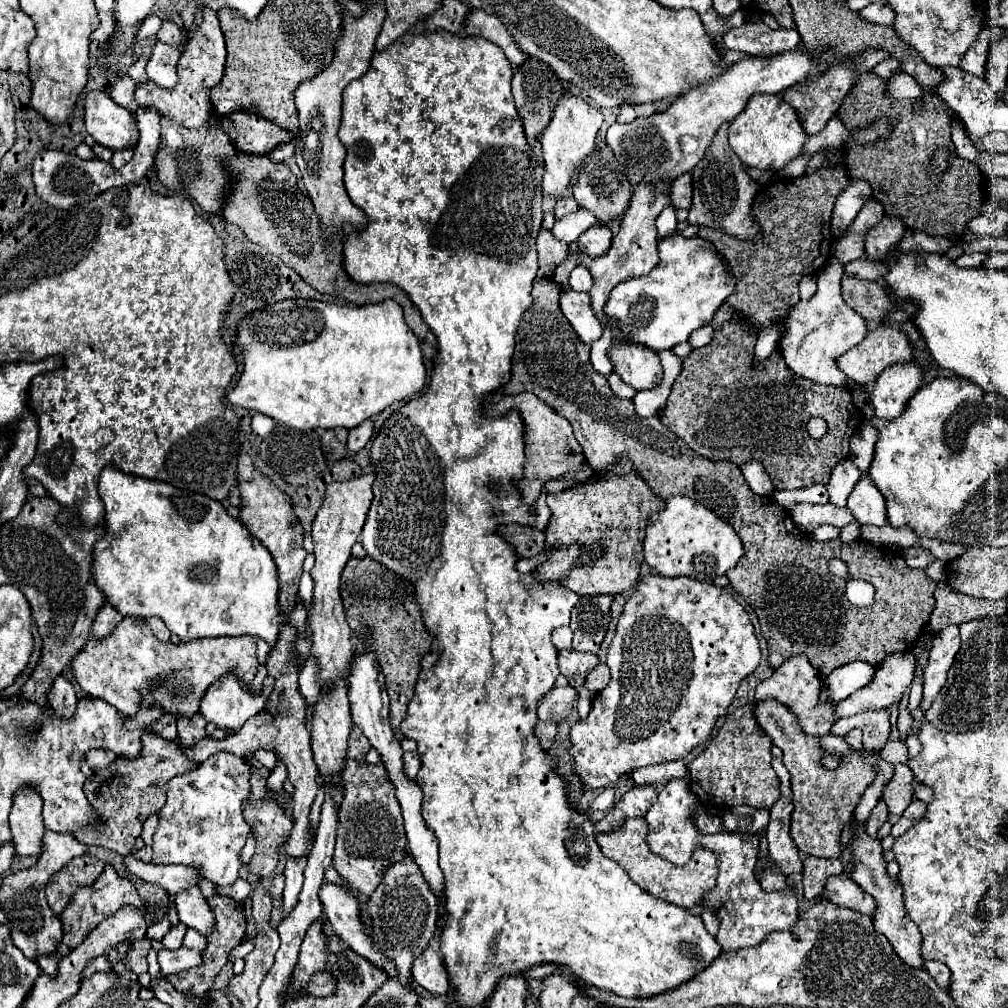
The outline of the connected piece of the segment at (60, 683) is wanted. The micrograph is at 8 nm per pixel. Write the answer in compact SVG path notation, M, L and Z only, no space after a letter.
M56 677L56 685L52 685L52 693L48 695L48 699L50 699L50 705L52 705L54 713L60 719L74 717L78 697L76 697L76 691L74 691L72 683L68 683L64 677Z

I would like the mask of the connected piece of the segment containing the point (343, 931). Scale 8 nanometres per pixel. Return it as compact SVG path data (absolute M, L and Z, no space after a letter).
M324 883L320 887L320 901L324 905L324 915L328 917L332 931L342 941L346 941L352 951L356 951L376 967L382 967L386 973L390 973L390 977L398 975L396 965L386 959L380 947L370 939L370 935L364 933L364 925L360 921L360 905L356 897L334 883Z

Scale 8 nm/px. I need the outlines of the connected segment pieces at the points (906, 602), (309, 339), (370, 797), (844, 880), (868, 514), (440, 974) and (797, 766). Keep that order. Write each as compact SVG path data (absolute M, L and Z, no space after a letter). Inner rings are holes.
M536 279L534 289L532 289L532 307L522 315L522 321L516 331L516 351L514 351L514 369L510 381L500 389L504 395L518 395L518 393L532 393L538 399L542 399L548 407L552 407L556 413L566 417L570 425L574 427L574 435L578 443L584 449L586 463L596 473L608 471L616 461L626 457L636 475L642 477L654 495L662 499L670 499L674 495L686 495L696 501L700 501L704 507L714 511L718 517L726 519L732 523L734 531L740 535L744 543L744 557L740 563L726 573L730 579L730 585L744 597L748 605L758 615L762 635L768 643L770 651L770 665L772 669L780 667L784 659L792 655L808 655L812 667L820 671L822 677L830 675L836 667L862 659L868 661L870 665L878 665L884 661L888 653L904 653L912 651L916 647L918 637L928 625L928 617L934 611L934 589L936 583L924 575L922 569L910 569L900 553L884 551L880 547L874 547L870 543L854 541L854 543L844 543L842 539L832 539L832 541L816 541L808 533L800 531L790 517L790 511L780 507L774 497L760 497L754 495L738 469L738 465L730 461L708 461L700 455L696 455L688 445L684 445L678 435L674 435L668 427L662 425L658 417L640 417L634 409L634 401L620 401L612 393L608 381L604 375L596 373L596 369L590 363L588 351L590 347L580 341L580 337L574 333L572 325L560 311L560 297L562 287L552 279ZM828 559L844 559L848 565L848 577L850 579L862 579L868 581L876 587L876 597L870 607L854 607L846 595L844 595L844 585L846 581L838 575L832 575L828 571Z
M310 299L282 301L244 317L238 327L238 343L244 353L244 371L236 387L228 393L228 401L234 407L260 411L274 421L300 431L316 427L354 429L394 401L418 393L426 383L420 339L406 325L402 307L392 299L344 307Z
M346 759L342 779L344 801L338 813L338 835L332 865L354 891L360 895L370 895L382 883L388 867L402 861L402 851L404 857L408 855L406 833L402 827L404 821L392 783L388 783L388 775L382 765Z
M844 875L830 877L826 881L824 893L836 905L842 905L842 907L860 911L860 913L864 913L868 917L874 917L876 901L866 891L862 891L850 877L844 877Z
M868 475L860 477L860 481L856 483L856 489L848 497L848 509L852 511L856 521L860 521L860 525L888 525L886 499Z
M434 945L424 949L422 955L414 959L412 975L414 975L414 981L426 991L432 991L432 995L446 995L450 989L442 955L436 951Z
M776 699L758 701L754 707L756 721L770 735L772 743L784 751L784 765L792 775L792 791L794 791L794 811L790 823L790 837L800 853L838 859L842 853L842 831L852 821L852 811L858 805L868 781L872 781L872 769L864 765L860 751L850 751L844 757L844 763L838 769L828 771L820 763L820 743L818 737L808 737L800 733L796 725L796 715Z

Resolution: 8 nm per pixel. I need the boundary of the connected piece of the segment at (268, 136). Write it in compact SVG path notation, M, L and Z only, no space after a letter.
M232 113L220 117L220 127L228 133L232 145L242 153L264 155L270 153L280 143L292 141L298 133L288 133L276 123L258 117L256 113Z

